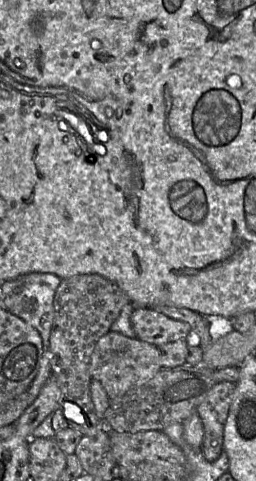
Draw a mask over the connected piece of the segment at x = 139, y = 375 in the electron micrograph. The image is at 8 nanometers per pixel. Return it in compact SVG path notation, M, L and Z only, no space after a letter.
M113 331L97 341L90 361L92 379L101 382L109 399L121 396L131 388L151 379L161 369L160 352L157 346Z

